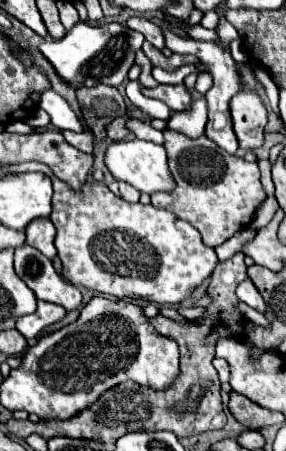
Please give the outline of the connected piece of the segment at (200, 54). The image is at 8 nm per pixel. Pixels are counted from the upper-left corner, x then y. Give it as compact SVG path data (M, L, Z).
M166 24L160 26L164 40L166 40L166 48L178 54L194 54L202 64L210 66L210 74L214 76L214 86L206 92L206 100L208 100L208 124L206 124L206 136L210 140L214 140L220 148L224 148L230 154L236 154L238 150L238 140L234 136L232 130L232 120L230 120L230 100L242 90L242 78L240 72L236 70L236 62L230 56L228 48L222 48L216 42L196 42L194 38L182 38L178 34L174 34L170 28L166 28Z

